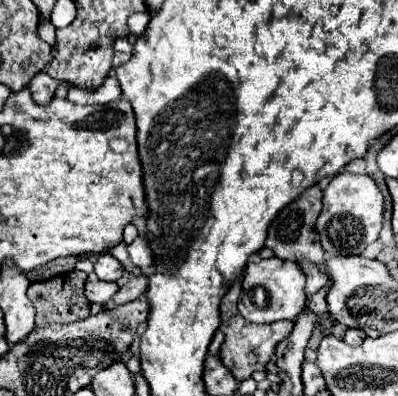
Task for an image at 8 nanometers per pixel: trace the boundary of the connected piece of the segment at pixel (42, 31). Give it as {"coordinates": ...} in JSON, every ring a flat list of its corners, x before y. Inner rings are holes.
{"coordinates":[[42,20,40,26,38,26,38,34,44,42,48,42,50,46,56,46,56,38,54,38,54,24,50,20]]}

